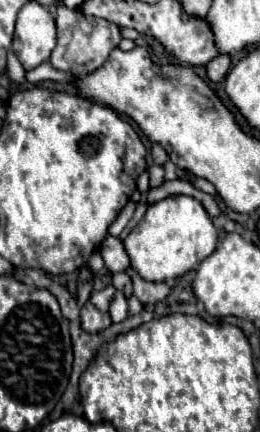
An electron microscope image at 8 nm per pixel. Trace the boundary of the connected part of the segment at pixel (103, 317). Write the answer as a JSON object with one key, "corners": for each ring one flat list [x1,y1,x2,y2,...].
{"corners":[[85,302,79,316,81,316,81,328,89,334,97,334,97,332,111,326,109,312,99,312,91,302]]}

